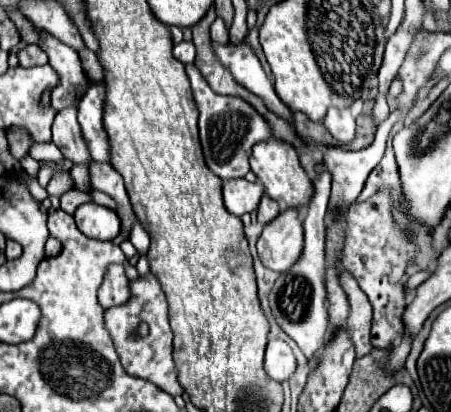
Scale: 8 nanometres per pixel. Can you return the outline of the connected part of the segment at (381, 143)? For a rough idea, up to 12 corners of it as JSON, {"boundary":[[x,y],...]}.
{"boundary":[[392,113],[362,151],[320,147],[332,173],[328,209],[348,207],[384,155]]}

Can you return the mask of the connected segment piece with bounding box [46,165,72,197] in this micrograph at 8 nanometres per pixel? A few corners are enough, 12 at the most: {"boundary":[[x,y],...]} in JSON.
{"boundary":[[58,165],[46,191],[62,195],[72,189],[68,173],[60,173]]}

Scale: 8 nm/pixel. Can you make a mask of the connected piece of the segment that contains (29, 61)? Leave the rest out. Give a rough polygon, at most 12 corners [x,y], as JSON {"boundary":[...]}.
{"boundary":[[38,45],[18,51],[22,67],[48,63],[48,55]]}

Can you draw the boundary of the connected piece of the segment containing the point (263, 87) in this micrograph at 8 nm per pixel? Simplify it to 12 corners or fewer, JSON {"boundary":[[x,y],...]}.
{"boundary":[[212,43],[218,59],[270,111],[290,121],[248,43]]}

